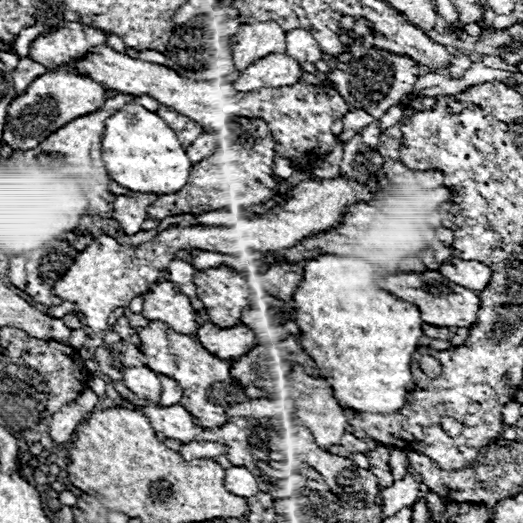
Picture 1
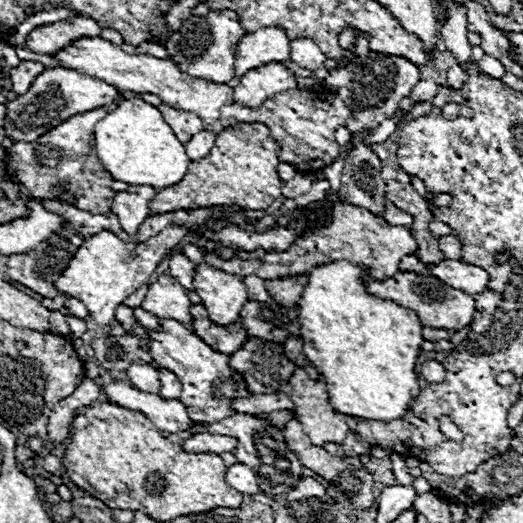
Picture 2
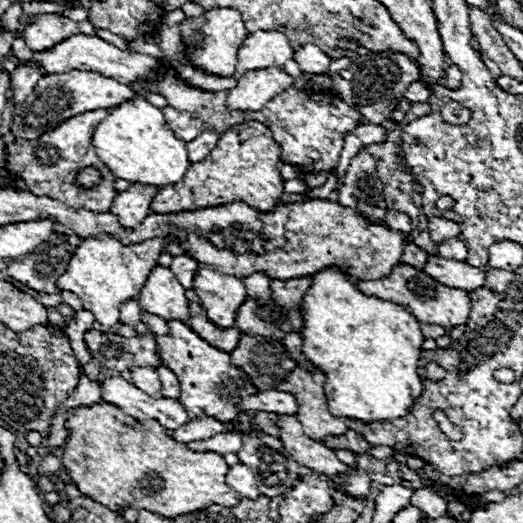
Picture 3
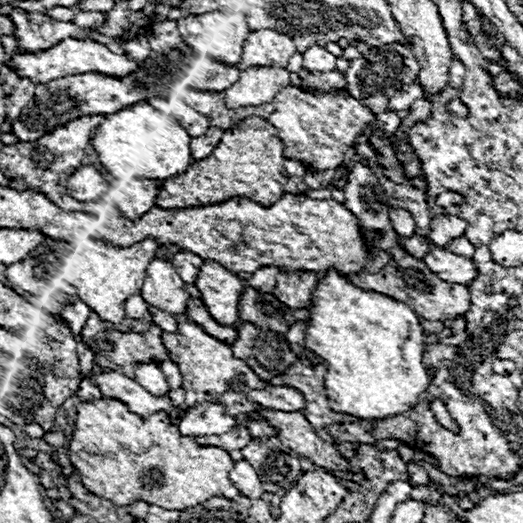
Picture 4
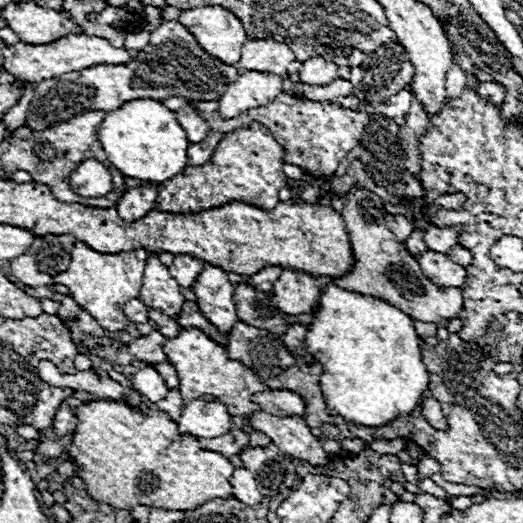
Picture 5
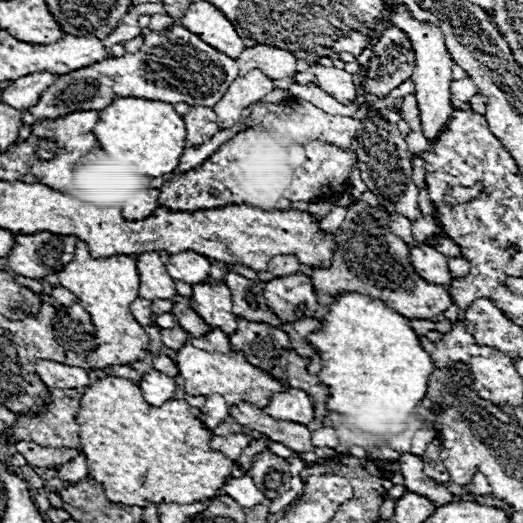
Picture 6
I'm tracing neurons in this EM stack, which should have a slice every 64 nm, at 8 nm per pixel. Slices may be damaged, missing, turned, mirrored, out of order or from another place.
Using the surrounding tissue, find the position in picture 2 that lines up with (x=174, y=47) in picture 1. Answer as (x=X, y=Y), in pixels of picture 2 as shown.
(x=173, y=42)

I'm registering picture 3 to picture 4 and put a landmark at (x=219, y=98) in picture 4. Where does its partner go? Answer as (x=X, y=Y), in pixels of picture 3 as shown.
(x=216, y=102)

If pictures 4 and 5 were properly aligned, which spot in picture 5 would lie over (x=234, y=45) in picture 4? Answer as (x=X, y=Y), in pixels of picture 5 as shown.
(x=232, y=50)

